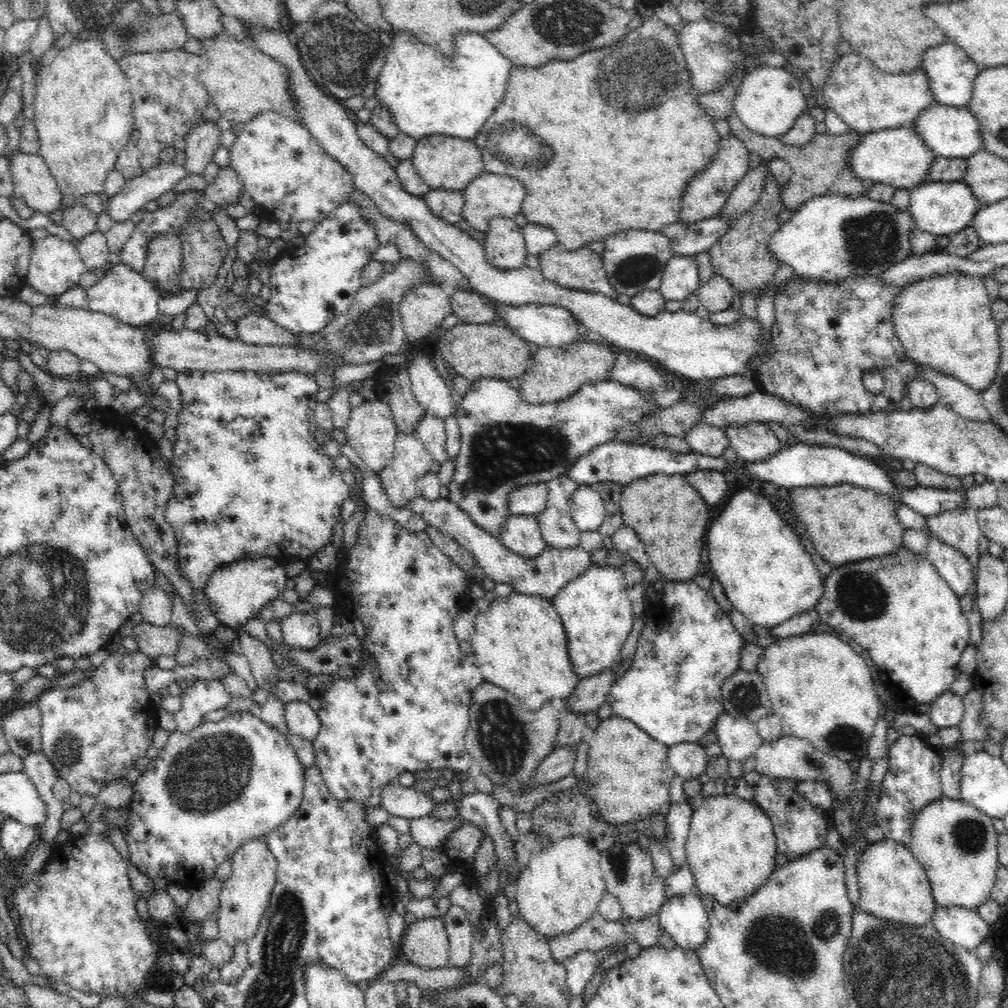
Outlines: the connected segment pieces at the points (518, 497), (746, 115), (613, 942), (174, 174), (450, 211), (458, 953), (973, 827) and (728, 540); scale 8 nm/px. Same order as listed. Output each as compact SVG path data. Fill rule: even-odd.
M546 481L522 486L508 494L508 509L511 515L536 516L546 508L546 502L548 502Z
M760 66L745 73L733 98L734 114L752 132L777 138L790 130L802 112L808 112L800 81L792 71L780 67Z
M598 913L585 920L576 930L570 934L562 934L558 938L547 938L547 942L553 956L553 960L564 964L568 958L575 956L578 952L592 951L594 953L605 950L611 946L626 947L629 943L638 943L642 950L658 945L662 930L658 924L657 915L649 916L644 920L620 919L618 922L608 922Z
M161 163L140 176L127 179L124 188L107 204L107 215L113 223L128 222L137 210L153 206L153 202L187 174L185 165Z
M432 190L427 192L423 199L434 216L444 219L444 222L456 224L461 220L464 206L463 191Z
M452 904L443 917L449 939L449 963L462 969L472 958L473 926L468 922L466 911Z
M944 796L929 802L916 815L909 849L922 863L938 907L959 906L974 910L991 898L1000 867L998 833L992 818L962 801Z
M752 490L736 492L710 524L705 540L710 575L722 584L728 602L752 624L767 628L815 609L824 590L810 554L770 499Z

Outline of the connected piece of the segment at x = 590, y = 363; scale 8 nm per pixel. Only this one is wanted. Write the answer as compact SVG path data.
M584 340L569 344L563 349L539 347L532 354L533 366L521 376L522 384L519 393L522 400L532 403L549 403L570 398L586 383L600 382L609 379L618 351L609 345L590 344Z

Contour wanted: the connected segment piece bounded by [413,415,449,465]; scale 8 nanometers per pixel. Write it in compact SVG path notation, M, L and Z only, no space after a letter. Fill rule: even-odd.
M422 416L420 422L414 428L414 435L418 437L427 448L428 453L432 455L433 460L443 464L448 460L446 453L446 433L445 422L438 417Z

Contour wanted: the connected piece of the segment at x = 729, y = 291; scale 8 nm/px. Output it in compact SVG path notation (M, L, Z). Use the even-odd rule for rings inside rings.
M718 274L701 284L694 293L698 295L700 305L710 312L720 312L735 306L739 296L728 279Z

